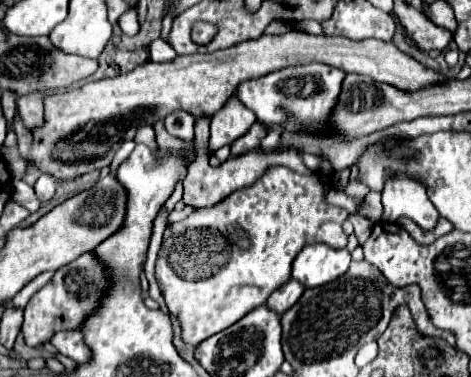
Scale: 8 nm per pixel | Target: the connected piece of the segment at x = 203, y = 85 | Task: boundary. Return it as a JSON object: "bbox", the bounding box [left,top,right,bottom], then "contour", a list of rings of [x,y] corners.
{"bbox":[23,21,449,186],"contour":[[[273,21],[265,29],[265,36],[257,40],[247,40],[239,46],[211,54],[175,56],[171,62],[161,64],[145,62],[127,74],[87,82],[81,88],[57,92],[51,98],[45,98],[45,126],[33,134],[31,162],[23,180],[33,186],[41,172],[55,176],[57,180],[71,180],[93,170],[101,170],[103,166],[111,164],[119,142],[123,144],[127,140],[133,140],[139,124],[143,122],[139,116],[141,112],[151,112],[151,124],[179,108],[187,110],[193,116],[213,116],[231,98],[243,80],[261,78],[285,66],[325,62],[329,66],[345,70],[346,74],[365,74],[377,82],[391,84],[405,92],[417,92],[425,86],[435,86],[449,80],[439,72],[419,64],[395,48],[391,42],[375,38],[357,42],[343,36],[313,36],[291,29],[292,26],[287,22]]]}

